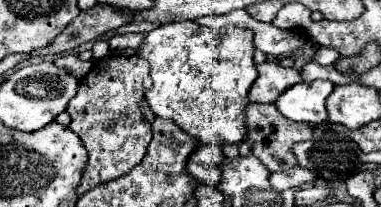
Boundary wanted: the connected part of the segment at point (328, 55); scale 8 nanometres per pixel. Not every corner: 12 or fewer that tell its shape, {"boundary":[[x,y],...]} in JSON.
{"boundary":[[319,48],[313,60],[321,66],[339,60],[339,54],[329,48]]}

